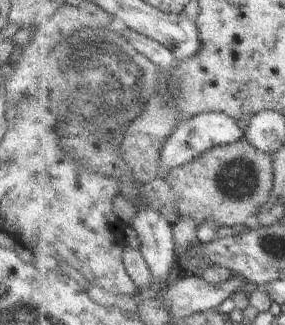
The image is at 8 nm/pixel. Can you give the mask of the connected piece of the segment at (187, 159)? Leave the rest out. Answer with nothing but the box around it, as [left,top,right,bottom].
[160,111,245,178]

